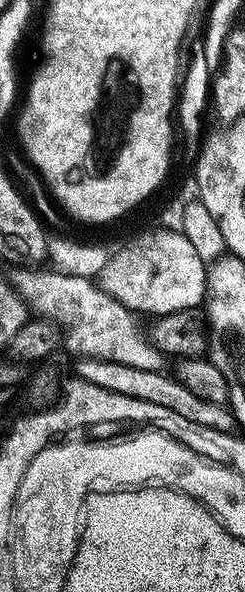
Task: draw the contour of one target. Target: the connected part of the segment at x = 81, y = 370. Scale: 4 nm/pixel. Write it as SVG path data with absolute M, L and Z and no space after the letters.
M76 358L74 374L81 381L90 385L97 385L98 389L105 389L109 393L123 394L127 398L136 398L137 401L145 401L155 406L160 406L168 416L176 415L179 421L193 421L197 425L218 428L219 419L229 419L229 411L226 406L218 407L212 403L201 401L181 385L178 378L167 376L163 371L135 369L133 365L118 364L117 361Z

